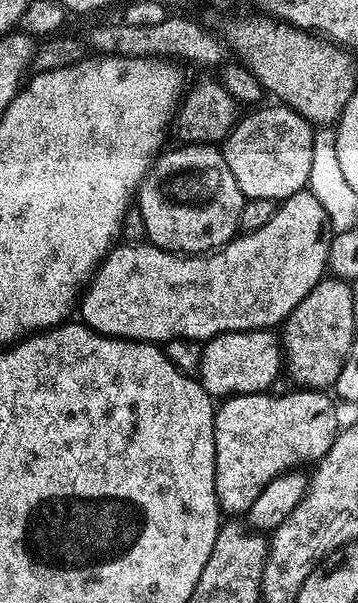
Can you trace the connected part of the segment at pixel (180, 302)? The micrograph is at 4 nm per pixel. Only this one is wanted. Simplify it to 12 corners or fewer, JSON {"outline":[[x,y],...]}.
{"outline":[[303,191],[209,255],[115,244],[80,298],[105,337],[281,326],[327,272]]}

